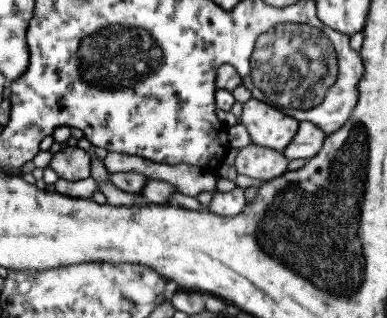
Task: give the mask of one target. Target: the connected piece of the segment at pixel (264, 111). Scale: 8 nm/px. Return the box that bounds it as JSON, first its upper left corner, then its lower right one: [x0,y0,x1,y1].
[240,97,298,152]

